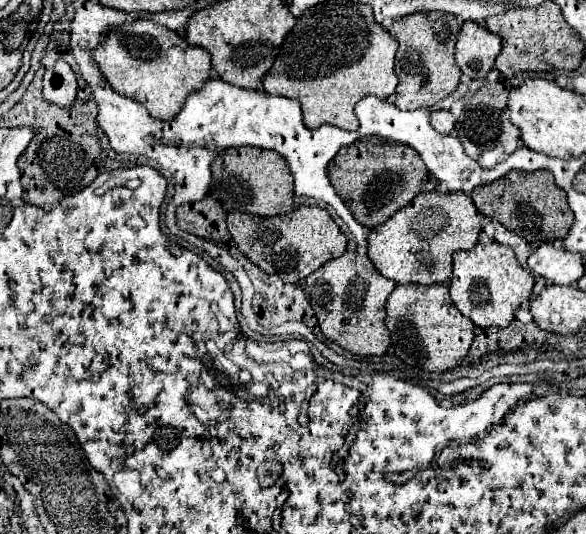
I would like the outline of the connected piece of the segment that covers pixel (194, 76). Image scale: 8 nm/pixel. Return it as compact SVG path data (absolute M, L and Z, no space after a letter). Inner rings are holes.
M138 21L138 33L112 31L92 51L94 61L114 91L142 103L160 121L172 121L180 113L186 97L200 91L210 79L210 55L202 47L192 47L178 33L152 21Z

